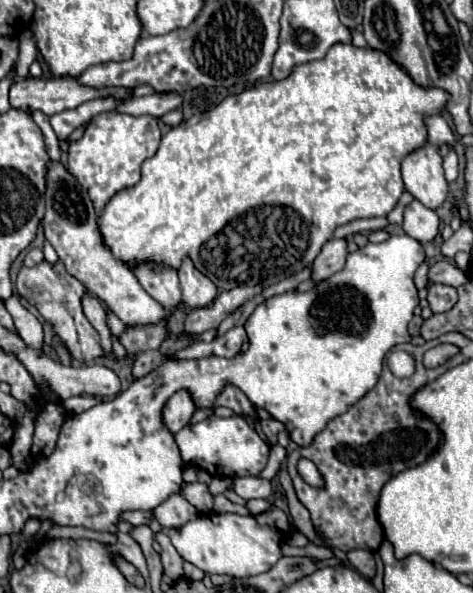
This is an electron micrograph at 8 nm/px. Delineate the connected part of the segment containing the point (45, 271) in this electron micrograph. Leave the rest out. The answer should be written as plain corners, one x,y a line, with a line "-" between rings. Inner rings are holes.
42,261
34,267
22,267
20,273
18,273
18,279
16,279
16,289
32,305
36,305
36,309
40,311
40,315
46,321
50,321
54,325
56,333
66,343
66,347
70,349
70,353
76,361
84,363
84,357
110,357
112,361
118,361
118,357
112,351
106,353
102,349
100,337
96,337
98,335
96,329
84,317
82,305
80,305
80,299
84,295
84,285
78,279
74,279
72,275
68,275
62,261
58,261
56,265
52,265
48,261
-
50,301
52,301
52,305
44,305
44,303
50,303

